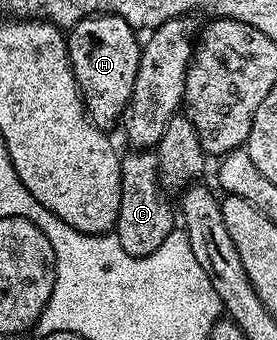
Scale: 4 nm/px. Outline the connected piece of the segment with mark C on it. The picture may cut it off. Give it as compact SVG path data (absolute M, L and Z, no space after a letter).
M130 150L121 157L120 214L116 235L120 246L130 256L147 256L156 251L160 242L176 228L176 212L165 200L164 189L158 182L158 157L150 150Z

